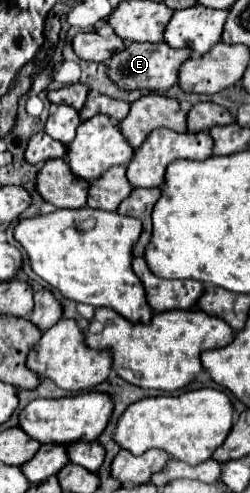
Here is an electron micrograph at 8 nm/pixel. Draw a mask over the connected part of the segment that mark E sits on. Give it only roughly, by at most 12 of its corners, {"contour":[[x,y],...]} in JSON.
{"contour":[[129,43],[107,61],[125,91],[167,91],[191,57],[165,43]]}

